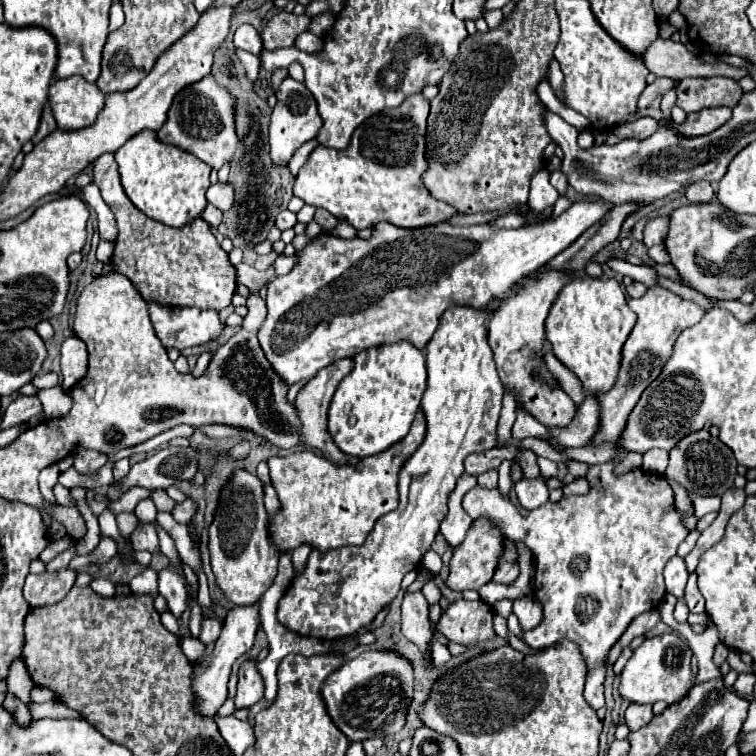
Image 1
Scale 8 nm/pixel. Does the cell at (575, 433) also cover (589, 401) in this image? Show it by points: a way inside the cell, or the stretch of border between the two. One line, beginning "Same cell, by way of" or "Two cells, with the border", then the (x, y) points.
Same cell, by way of (588, 417)

